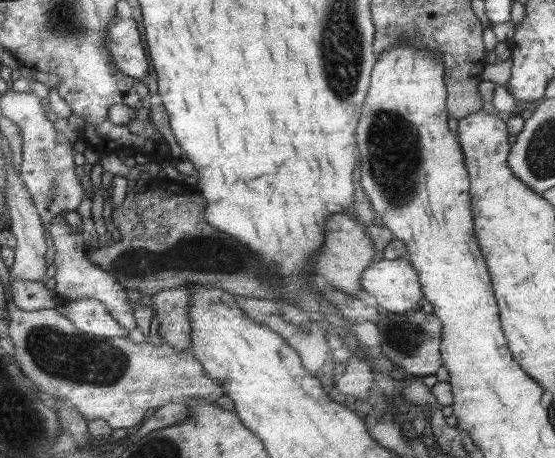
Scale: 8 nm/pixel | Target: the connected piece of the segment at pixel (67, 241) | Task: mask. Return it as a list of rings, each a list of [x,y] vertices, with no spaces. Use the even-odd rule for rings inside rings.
[[[61,214],[51,218],[48,229],[53,249],[55,249],[52,261],[53,266],[55,266],[55,288],[52,291],[58,299],[61,302],[63,300],[79,302],[81,299],[95,299],[105,305],[106,311],[112,319],[117,321],[119,326],[125,328],[127,333],[130,332],[135,327],[135,321],[133,321],[133,315],[131,315],[131,309],[127,305],[127,299],[125,299],[121,284],[117,283],[111,275],[108,275],[102,269],[97,269],[96,265],[91,265],[89,258],[85,259],[83,242],[86,237],[83,234],[71,231],[69,224]]]

